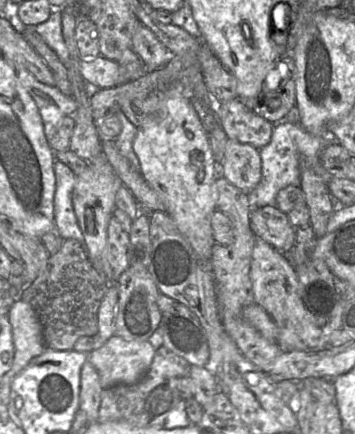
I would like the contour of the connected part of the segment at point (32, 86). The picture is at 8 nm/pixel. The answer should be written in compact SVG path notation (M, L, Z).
M25 69L17 70L21 85L34 100L42 118L44 133L51 147L59 122L77 110L73 97L64 95L56 86L49 86L38 81L32 73Z

